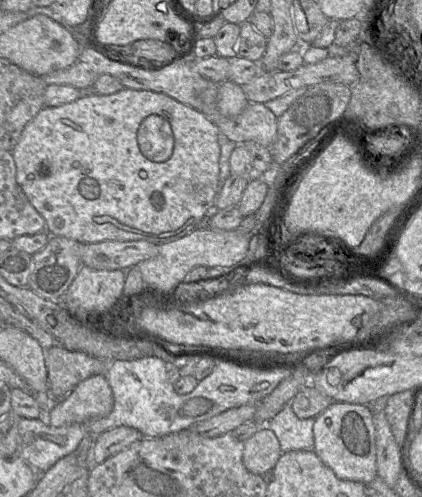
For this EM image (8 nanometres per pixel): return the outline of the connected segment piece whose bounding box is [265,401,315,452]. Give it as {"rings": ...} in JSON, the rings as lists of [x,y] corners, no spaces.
{"rings":[[[291,401],[265,425],[276,435],[282,452],[292,450],[314,451],[313,425],[315,417],[301,419],[291,407]]]}

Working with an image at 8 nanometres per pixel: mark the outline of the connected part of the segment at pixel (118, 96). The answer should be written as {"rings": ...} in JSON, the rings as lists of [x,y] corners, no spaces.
{"rings":[[[129,88],[110,95],[100,95],[94,91],[84,92],[73,102],[56,107],[43,107],[26,125],[11,151],[16,166],[16,181],[32,206],[44,218],[46,231],[51,236],[66,237],[79,243],[146,240],[155,245],[174,241],[177,234],[189,225],[199,222],[216,205],[220,152],[221,133],[203,113],[163,93]]]}

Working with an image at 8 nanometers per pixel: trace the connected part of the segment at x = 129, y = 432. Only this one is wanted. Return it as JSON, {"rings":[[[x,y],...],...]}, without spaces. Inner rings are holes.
{"rings":[[[118,426],[96,436],[93,450],[87,459],[87,470],[112,457],[133,443],[141,440],[142,434],[128,426]]]}

